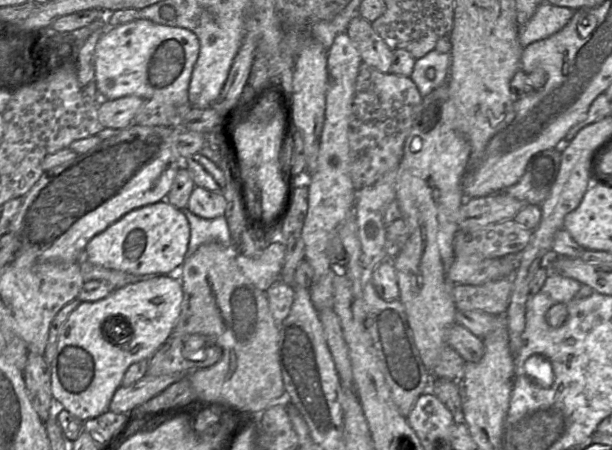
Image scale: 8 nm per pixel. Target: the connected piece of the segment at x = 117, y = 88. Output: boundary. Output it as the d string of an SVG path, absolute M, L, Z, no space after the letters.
M138 18L108 27L94 55L95 82L102 100L125 96L157 99L175 106L181 119L190 111L188 87L199 54L199 41L188 29L157 24Z

